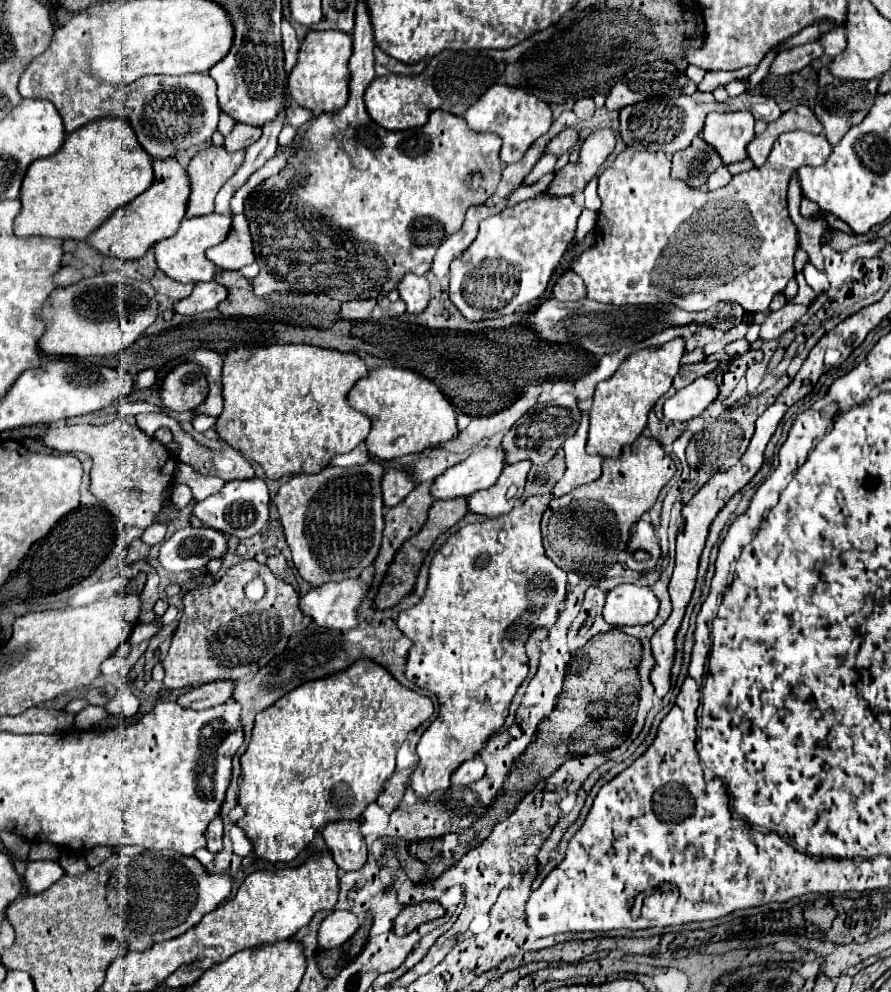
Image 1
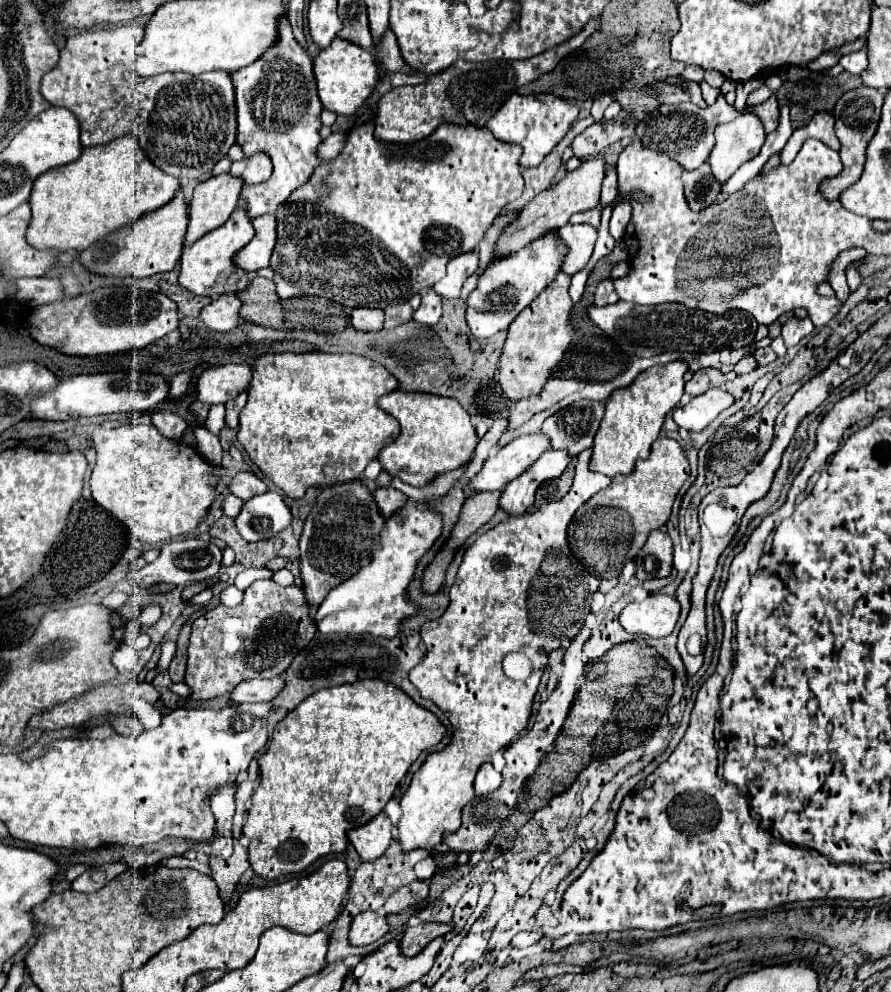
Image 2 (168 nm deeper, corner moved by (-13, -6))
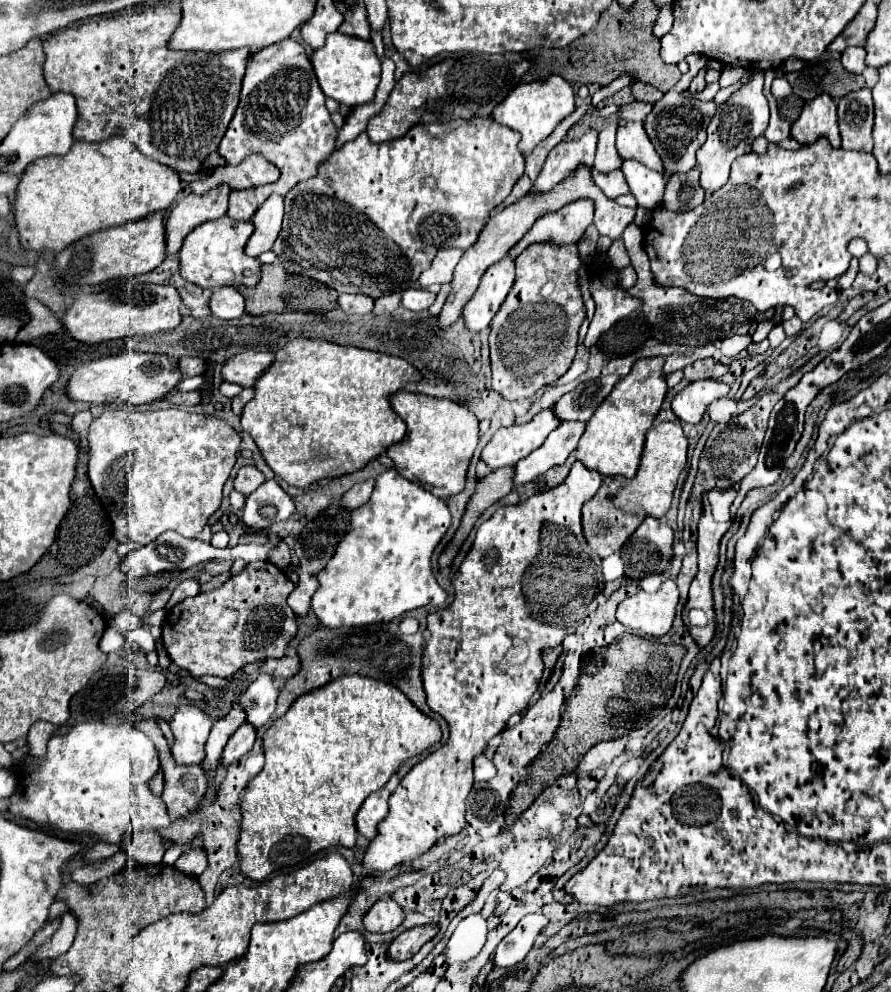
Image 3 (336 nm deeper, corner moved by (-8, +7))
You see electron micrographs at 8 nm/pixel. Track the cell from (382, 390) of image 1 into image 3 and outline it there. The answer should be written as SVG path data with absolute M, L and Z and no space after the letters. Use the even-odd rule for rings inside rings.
M404 390L394 392L390 396L390 404L408 426L404 440L392 444L384 452L392 458L394 470L412 482L418 482L426 490L438 488L436 496L440 498L458 494L464 488L464 476L478 444L478 418L456 400Z

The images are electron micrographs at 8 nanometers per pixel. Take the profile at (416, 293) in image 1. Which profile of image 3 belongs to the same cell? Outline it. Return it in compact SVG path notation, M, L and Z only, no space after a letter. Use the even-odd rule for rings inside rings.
M408 288L402 294L402 306L408 310L426 310L434 302L434 294L428 290L418 290L418 288Z

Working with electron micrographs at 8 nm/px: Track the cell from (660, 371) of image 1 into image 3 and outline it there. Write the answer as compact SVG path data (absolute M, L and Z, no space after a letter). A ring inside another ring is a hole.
M662 356L640 358L632 366L632 372L620 378L618 384L614 386L614 392L610 392L610 396L606 396L606 400L596 408L576 448L576 458L586 468L598 470L604 476L618 474L632 478L636 474L644 446L644 434L654 424L654 418L668 392L668 384L662 368L664 368Z

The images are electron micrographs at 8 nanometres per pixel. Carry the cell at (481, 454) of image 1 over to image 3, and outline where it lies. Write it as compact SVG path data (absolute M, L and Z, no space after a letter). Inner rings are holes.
M544 410L526 424L512 424L508 428L500 428L482 450L480 460L486 462L492 470L514 466L532 450L540 448L548 434L558 428L558 424L560 420L554 416L554 412Z

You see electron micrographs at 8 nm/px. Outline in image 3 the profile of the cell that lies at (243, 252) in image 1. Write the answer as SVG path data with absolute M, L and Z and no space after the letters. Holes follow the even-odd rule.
M272 194L268 200L264 200L264 204L256 210L256 214L252 218L256 230L246 244L248 256L256 258L262 252L272 248L272 244L278 238L278 232L282 228L282 218L284 218L284 196Z

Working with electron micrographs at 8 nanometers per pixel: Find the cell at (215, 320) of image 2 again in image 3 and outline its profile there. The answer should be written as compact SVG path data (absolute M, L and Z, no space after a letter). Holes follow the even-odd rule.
M234 286L216 288L210 296L210 312L222 320L234 320L244 314L244 298Z

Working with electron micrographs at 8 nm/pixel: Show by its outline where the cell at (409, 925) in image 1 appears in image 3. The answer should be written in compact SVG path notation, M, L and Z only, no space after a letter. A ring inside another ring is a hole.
M424 924L424 926L414 926L410 930L404 930L392 940L388 948L390 958L392 960L412 958L422 948L422 944L426 944L436 932L438 932L438 924Z

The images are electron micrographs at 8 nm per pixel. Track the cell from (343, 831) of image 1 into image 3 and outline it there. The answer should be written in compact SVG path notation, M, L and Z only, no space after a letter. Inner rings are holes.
M380 788L364 800L362 808L356 814L356 830L360 836L374 840L374 834L378 834L378 822L388 814L388 798L390 792L386 788Z

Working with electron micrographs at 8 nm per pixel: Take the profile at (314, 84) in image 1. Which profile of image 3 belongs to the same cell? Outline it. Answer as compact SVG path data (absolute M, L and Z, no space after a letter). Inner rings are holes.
M334 32L326 38L326 44L322 48L314 50L310 60L318 84L328 98L334 98L346 106L360 106L374 98L380 82L380 60L376 58L370 40L358 40L354 36L342 36L342 32Z

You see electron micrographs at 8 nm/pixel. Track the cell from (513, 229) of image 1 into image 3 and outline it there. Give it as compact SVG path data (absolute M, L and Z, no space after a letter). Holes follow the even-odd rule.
M506 254L502 260L498 260L484 272L478 290L466 302L462 312L468 330L480 332L492 322L494 314L500 310L510 288L514 286L514 280L516 280L516 268L514 268L514 258L510 254Z

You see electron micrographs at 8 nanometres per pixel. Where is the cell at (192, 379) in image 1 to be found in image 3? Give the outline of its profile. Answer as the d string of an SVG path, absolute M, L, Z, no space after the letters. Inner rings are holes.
M244 350L228 358L222 366L222 380L236 382L240 386L254 386L256 378L272 364L274 356L270 352Z

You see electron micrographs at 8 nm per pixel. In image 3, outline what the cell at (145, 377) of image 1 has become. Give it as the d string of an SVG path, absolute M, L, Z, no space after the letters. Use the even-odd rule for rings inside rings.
M180 358L178 360L178 368L180 368L182 378L190 378L190 376L202 374L206 370L206 364L200 358Z

